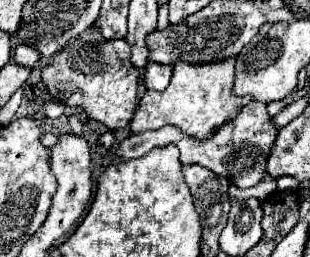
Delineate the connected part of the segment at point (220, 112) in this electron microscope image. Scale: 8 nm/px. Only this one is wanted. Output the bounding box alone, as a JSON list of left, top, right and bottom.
[132,57,252,139]

